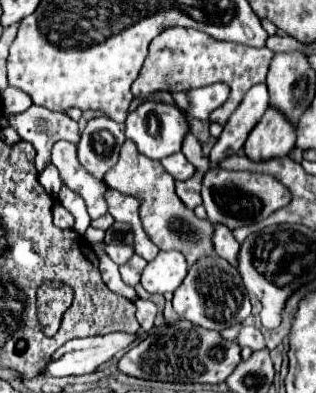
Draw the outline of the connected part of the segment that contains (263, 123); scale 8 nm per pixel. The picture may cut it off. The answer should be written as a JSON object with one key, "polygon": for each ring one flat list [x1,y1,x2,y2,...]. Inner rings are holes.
{"polygon":[[269,107,261,121,253,127,245,141,245,153,251,159,271,159,273,155,285,155,295,145,295,125,285,119,281,111]]}

